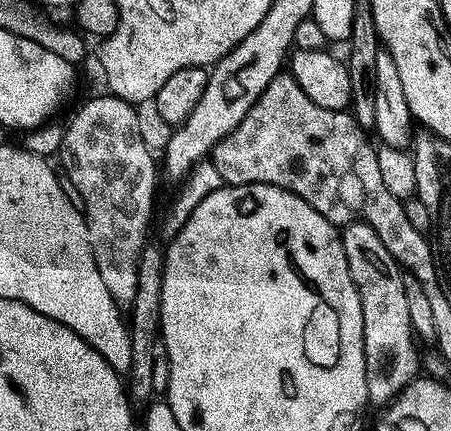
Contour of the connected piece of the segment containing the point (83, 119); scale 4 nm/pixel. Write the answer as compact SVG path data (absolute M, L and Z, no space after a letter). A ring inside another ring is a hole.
M106 97L85 103L71 127L66 127L61 170L69 176L84 201L89 240L97 268L101 268L101 277L105 279L105 288L109 288L120 307L130 308L137 300L137 276L141 256L149 245L147 233L155 214L155 185L160 171L157 158L155 162L143 139L140 111L130 102Z

